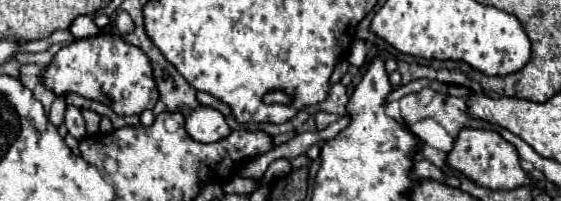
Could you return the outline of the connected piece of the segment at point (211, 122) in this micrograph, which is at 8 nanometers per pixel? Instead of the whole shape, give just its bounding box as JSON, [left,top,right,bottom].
[186,107,230,143]

